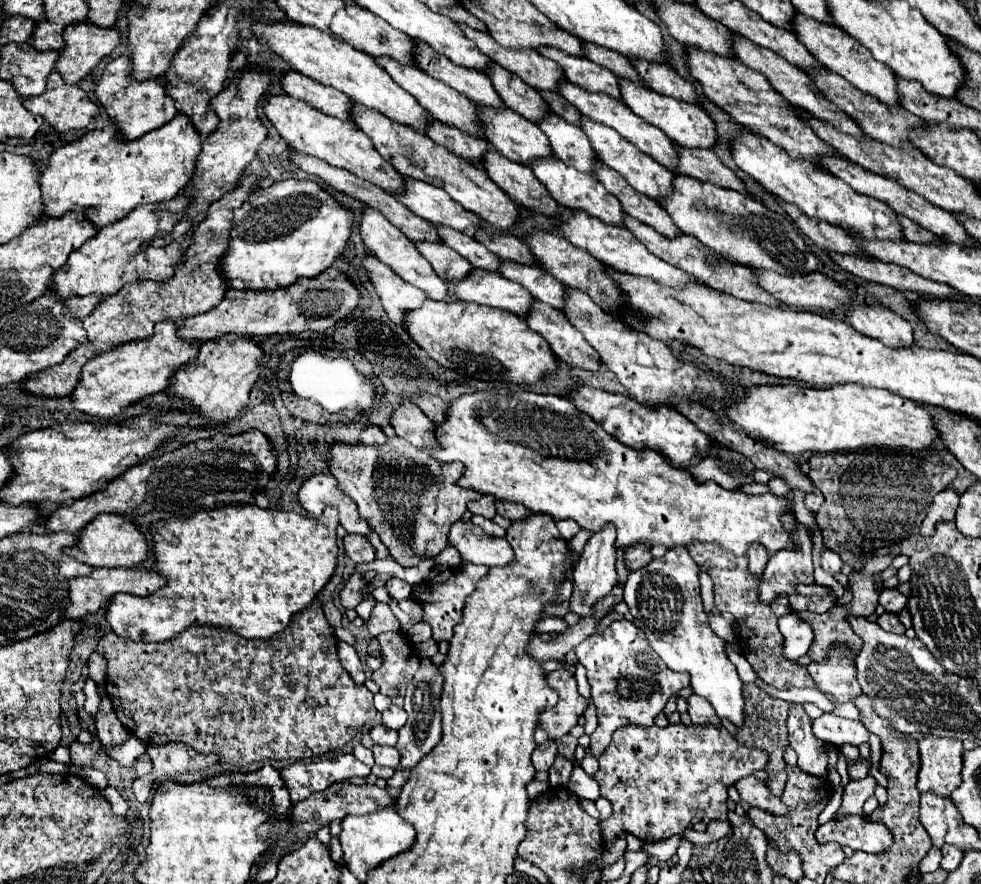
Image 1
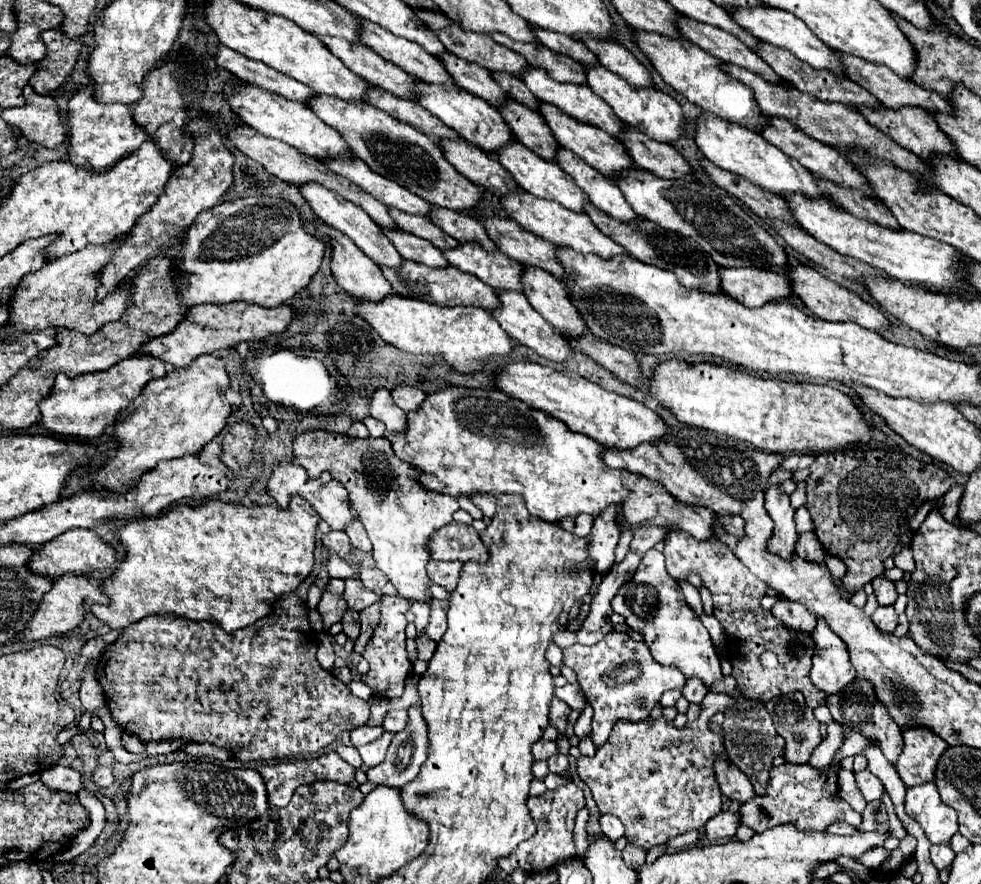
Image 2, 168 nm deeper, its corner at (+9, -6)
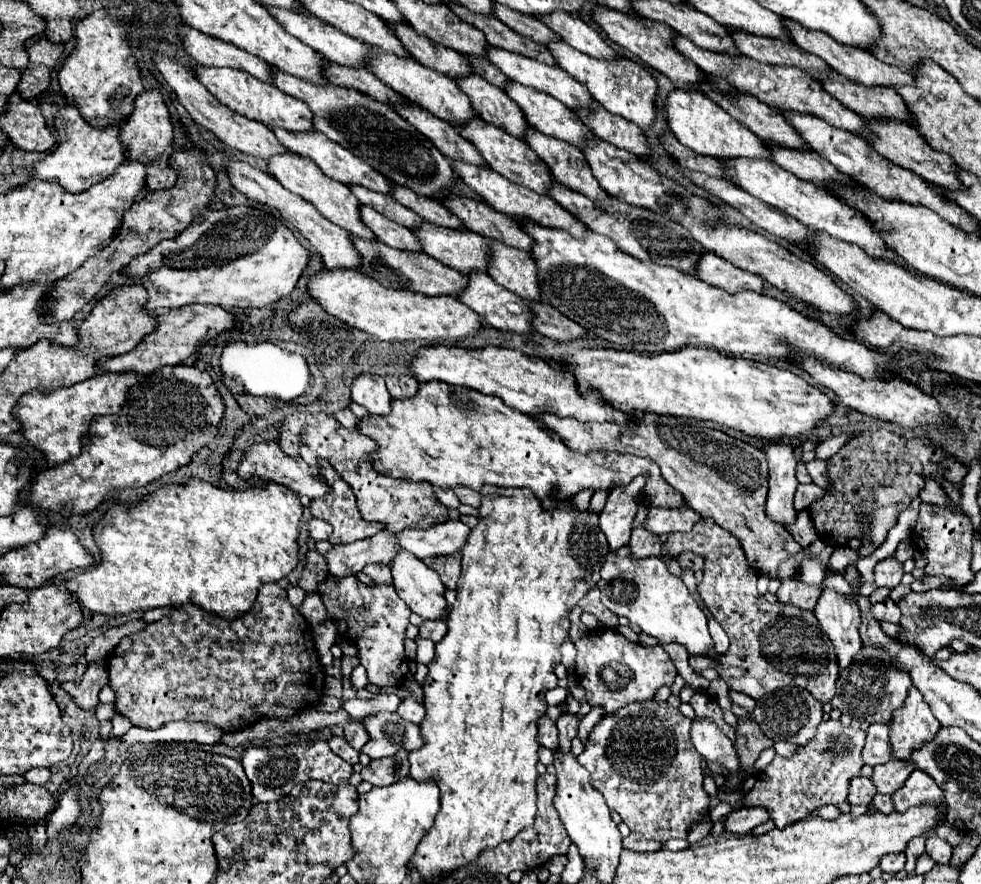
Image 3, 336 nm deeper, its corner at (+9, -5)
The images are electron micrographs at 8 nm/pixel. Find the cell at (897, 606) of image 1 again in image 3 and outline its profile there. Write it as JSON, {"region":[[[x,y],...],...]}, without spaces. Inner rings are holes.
{"region":[[[890,555],[884,561],[880,561],[876,565],[876,569],[874,569],[874,581],[878,583],[878,587],[894,589],[900,583],[902,575],[904,575],[904,567],[902,567],[902,563],[894,555]]]}

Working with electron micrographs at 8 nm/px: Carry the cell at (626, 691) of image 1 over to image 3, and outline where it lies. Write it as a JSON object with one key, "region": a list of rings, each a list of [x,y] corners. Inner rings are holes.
{"region":[[[598,629],[596,633],[586,633],[586,637],[576,641],[576,649],[576,673],[586,691],[586,701],[590,705],[602,705],[606,713],[616,711],[626,703],[652,699],[662,685],[672,685],[676,677],[676,667],[660,645],[644,647],[640,643],[632,643],[616,629]]]}

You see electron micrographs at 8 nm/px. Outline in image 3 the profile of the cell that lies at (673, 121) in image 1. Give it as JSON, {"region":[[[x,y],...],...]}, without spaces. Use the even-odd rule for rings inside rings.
{"region":[[[550,41],[548,45],[550,55],[554,55],[558,67],[562,67],[566,73],[570,73],[578,83],[582,83],[594,101],[598,101],[606,111],[620,115],[632,123],[636,123],[640,129],[648,129],[654,123],[654,97],[656,97],[656,81],[654,77],[638,63],[634,63],[628,57],[620,59],[594,59],[578,49],[572,49],[564,41]]]}

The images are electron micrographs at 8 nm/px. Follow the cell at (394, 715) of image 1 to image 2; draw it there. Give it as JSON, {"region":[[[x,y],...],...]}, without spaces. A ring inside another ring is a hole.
{"region":[[[390,710],[386,716],[384,716],[384,722],[382,722],[382,728],[386,732],[400,732],[402,728],[406,726],[406,710]]]}

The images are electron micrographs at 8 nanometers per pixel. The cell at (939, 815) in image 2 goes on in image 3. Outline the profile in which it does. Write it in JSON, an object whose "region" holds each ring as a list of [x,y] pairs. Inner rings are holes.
{"region":[[[916,769],[906,779],[906,783],[898,791],[892,793],[892,803],[898,813],[904,813],[908,807],[920,805],[922,801],[938,801],[940,809],[944,811],[940,787],[934,783],[934,779],[930,779],[930,775]]]}

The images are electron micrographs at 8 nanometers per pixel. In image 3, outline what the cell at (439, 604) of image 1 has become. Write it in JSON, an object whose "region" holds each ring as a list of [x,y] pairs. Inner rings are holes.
{"region":[[[442,619],[442,621],[424,621],[418,629],[420,629],[418,637],[430,639],[430,641],[436,643],[446,635],[446,619]]]}

